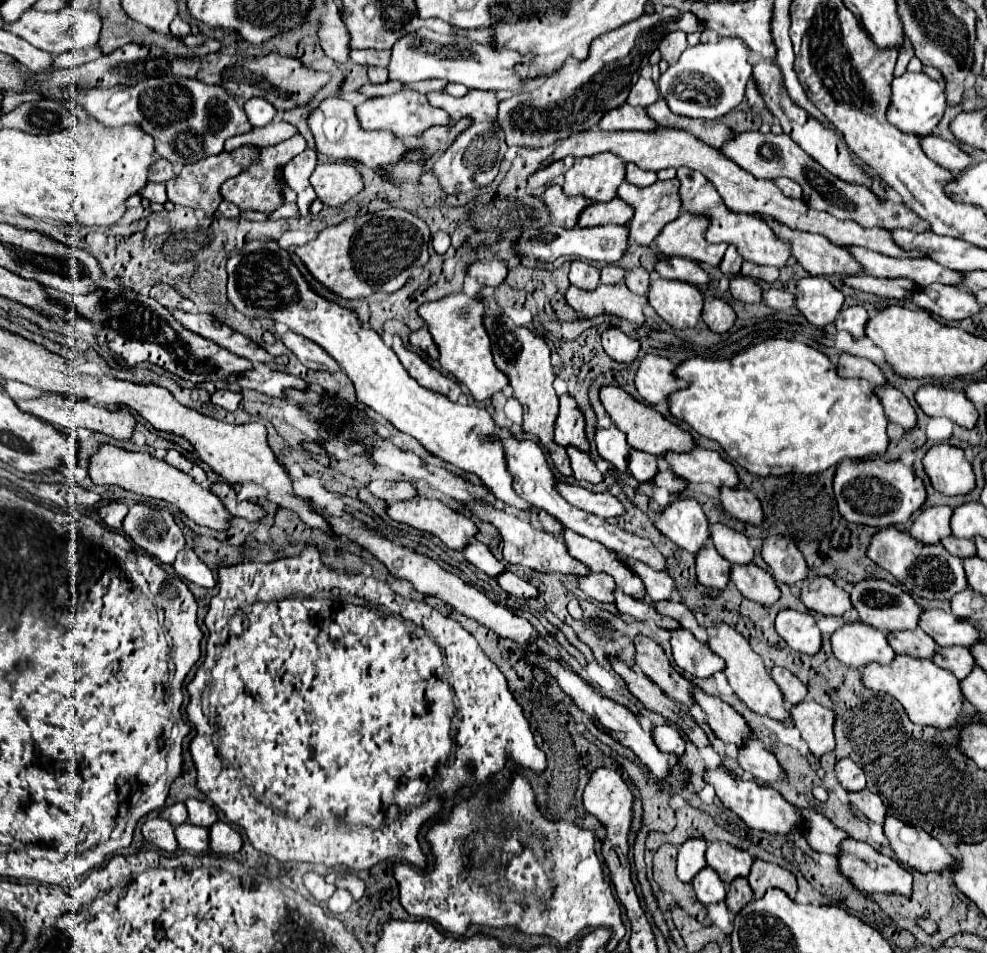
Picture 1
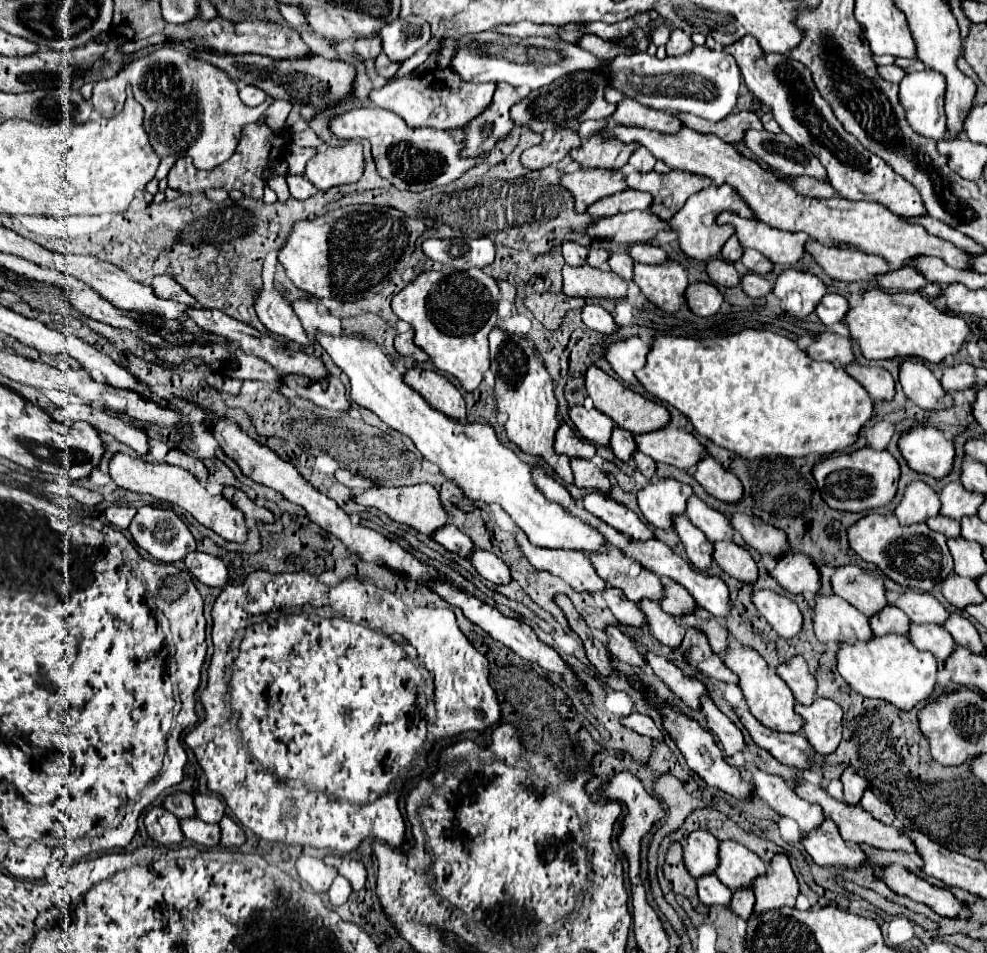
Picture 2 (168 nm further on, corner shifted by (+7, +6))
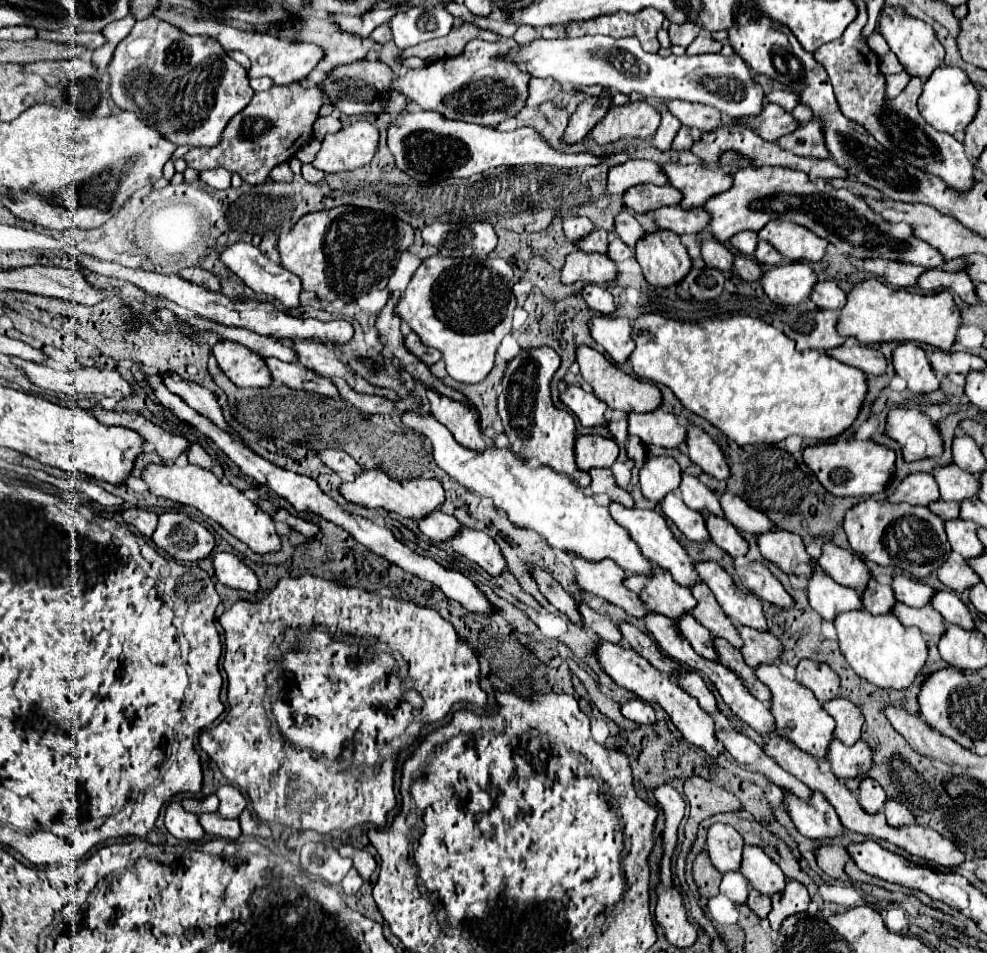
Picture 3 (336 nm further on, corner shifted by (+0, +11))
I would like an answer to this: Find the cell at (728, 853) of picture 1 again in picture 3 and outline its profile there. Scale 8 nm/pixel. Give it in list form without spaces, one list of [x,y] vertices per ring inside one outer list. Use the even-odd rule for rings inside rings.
[[[745,844],[743,846],[743,860],[739,872],[747,878],[749,886],[759,890],[761,894],[775,894],[781,892],[785,886],[785,874],[759,846]]]

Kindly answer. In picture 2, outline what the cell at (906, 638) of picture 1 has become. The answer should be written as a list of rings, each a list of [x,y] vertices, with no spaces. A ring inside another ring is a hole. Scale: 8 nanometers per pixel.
[[[886,605],[886,609],[880,609],[870,617],[870,629],[874,635],[886,635],[886,633],[908,635],[910,619],[898,607]]]

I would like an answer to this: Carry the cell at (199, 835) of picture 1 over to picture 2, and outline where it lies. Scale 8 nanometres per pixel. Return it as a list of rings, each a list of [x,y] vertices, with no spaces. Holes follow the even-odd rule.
[[[190,817],[190,819],[182,819],[180,827],[182,827],[184,837],[192,843],[198,843],[204,847],[220,845],[220,825],[210,825],[198,817]]]

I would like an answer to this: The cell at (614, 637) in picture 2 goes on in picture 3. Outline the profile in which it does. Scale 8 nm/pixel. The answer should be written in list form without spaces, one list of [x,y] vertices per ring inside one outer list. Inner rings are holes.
[[[581,606],[581,614],[583,614],[583,624],[589,626],[597,636],[601,636],[603,640],[613,642],[613,644],[623,644],[621,630],[609,616],[603,616],[587,606]]]

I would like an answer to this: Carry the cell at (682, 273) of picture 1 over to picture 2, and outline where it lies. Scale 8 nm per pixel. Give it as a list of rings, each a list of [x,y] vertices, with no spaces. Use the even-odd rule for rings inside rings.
[[[650,243],[630,245],[628,255],[638,263],[648,263],[648,265],[656,265],[656,263],[666,261],[666,251],[656,247],[656,245],[650,245]]]

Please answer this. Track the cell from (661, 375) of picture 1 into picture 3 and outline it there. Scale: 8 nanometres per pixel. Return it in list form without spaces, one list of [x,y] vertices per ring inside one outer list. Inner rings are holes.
[[[595,316],[589,320],[589,328],[595,342],[599,342],[607,350],[617,366],[629,364],[629,358],[635,350],[635,340],[631,336],[633,328],[627,318]]]

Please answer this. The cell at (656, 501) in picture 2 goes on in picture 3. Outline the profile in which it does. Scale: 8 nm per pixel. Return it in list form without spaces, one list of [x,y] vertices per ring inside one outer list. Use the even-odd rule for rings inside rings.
[[[659,456],[659,458],[649,458],[647,462],[645,462],[645,466],[641,468],[641,492],[643,492],[643,496],[647,498],[647,500],[651,500],[651,502],[657,502],[657,504],[661,504],[661,500],[669,494],[669,492],[675,492],[677,488],[679,488],[679,484],[681,484],[681,468],[679,468],[679,464],[673,460],[673,458],[669,458],[669,456]]]

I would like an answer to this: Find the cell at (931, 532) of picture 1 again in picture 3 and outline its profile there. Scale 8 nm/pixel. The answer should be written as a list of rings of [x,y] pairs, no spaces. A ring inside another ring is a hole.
[[[915,472],[909,474],[887,500],[893,504],[905,502],[911,506],[929,506],[931,502],[939,500],[939,488],[931,474]]]

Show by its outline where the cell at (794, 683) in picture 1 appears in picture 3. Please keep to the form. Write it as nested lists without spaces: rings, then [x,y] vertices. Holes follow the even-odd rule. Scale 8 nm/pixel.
[[[799,660],[795,672],[797,672],[795,680],[805,688],[809,688],[819,702],[827,702],[837,696],[837,690],[839,690],[837,674],[823,662]]]

